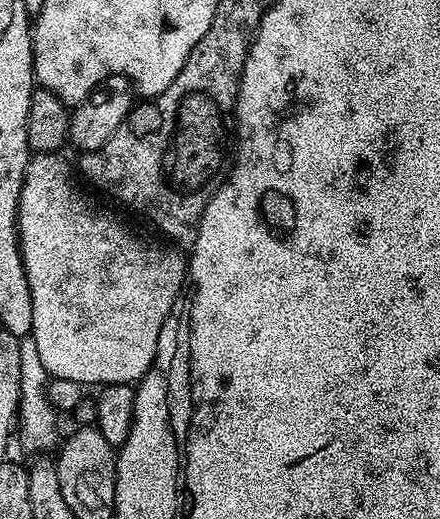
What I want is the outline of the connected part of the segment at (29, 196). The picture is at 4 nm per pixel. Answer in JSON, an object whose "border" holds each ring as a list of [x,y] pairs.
{"border":[[[37,153],[30,158],[25,170],[23,189],[19,197],[17,210],[17,236],[21,242],[21,256],[25,266],[25,276],[31,289],[31,309],[33,310],[33,329],[31,337],[35,341],[35,349],[39,349],[39,358],[43,360],[43,369],[53,379],[66,378],[67,381],[77,381],[84,385],[97,383],[131,383],[136,384],[153,368],[159,333],[163,329],[163,321],[172,313],[183,295],[187,283],[187,259],[183,254],[165,247],[145,247],[145,243],[137,235],[129,235],[129,231],[117,219],[109,215],[100,215],[91,204],[85,200],[83,192],[77,188],[75,180],[69,176],[69,167],[57,153]]]}

